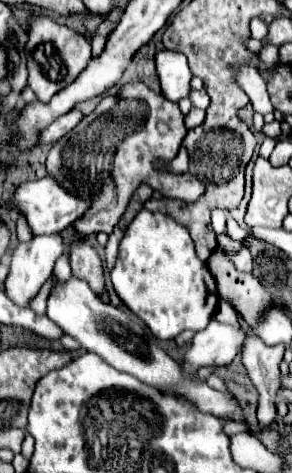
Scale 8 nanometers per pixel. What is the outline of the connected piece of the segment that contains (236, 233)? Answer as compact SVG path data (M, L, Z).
M231 216L227 220L226 232L234 240L243 240L248 235L248 231L241 228Z

